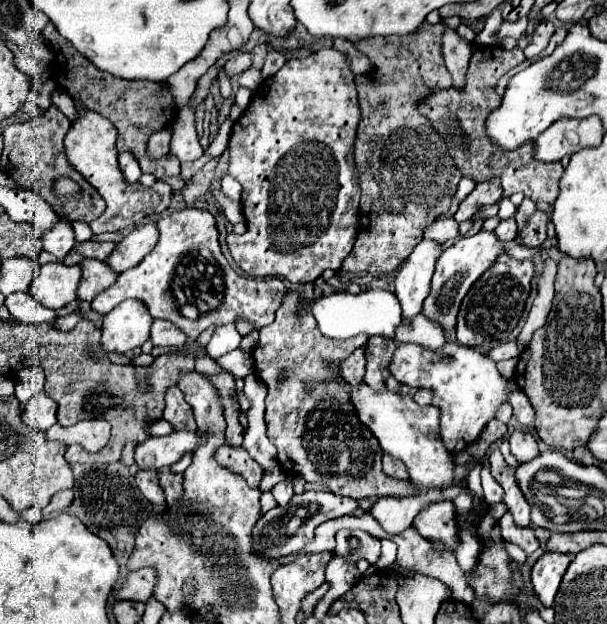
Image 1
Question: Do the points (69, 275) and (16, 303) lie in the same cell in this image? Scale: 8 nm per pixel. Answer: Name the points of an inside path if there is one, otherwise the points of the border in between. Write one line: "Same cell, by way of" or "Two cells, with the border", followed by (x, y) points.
Two cells, with the border (30, 292), (37, 302), (40, 302), (45, 308), (53, 310), (65, 308), (77, 299)

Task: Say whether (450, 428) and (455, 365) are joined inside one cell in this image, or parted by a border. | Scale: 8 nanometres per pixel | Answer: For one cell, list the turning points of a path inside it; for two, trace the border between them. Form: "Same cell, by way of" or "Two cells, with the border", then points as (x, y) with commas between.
Same cell, by way of (451, 427), (465, 378)

